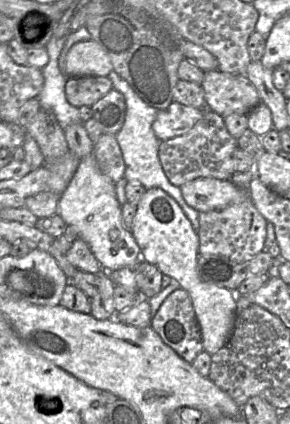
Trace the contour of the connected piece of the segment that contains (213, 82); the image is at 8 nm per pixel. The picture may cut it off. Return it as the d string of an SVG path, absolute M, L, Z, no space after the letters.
M208 71L201 87L206 108L222 118L232 114L248 115L261 103L256 88L245 75Z

